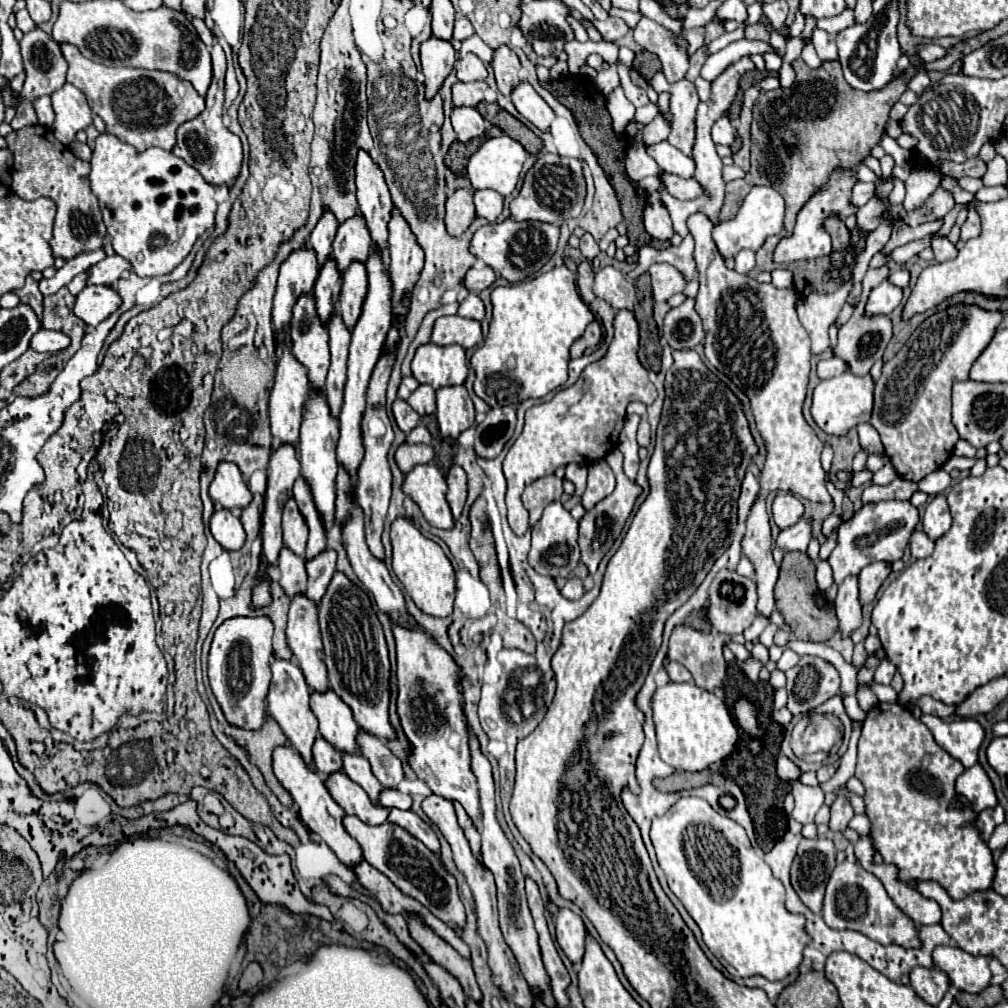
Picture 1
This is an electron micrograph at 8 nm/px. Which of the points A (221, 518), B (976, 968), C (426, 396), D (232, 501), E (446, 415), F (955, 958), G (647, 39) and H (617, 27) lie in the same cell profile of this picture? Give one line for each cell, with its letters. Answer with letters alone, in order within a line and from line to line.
A
B F
C
D
E
G
H

